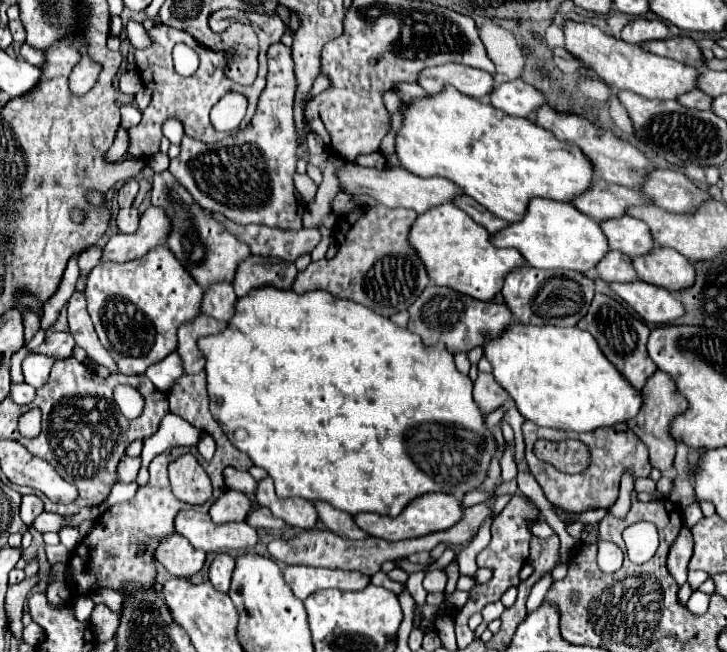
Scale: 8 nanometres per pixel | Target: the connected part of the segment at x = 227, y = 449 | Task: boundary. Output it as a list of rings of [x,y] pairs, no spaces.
[[[220,437],[220,447],[216,449],[212,461],[210,461],[210,463],[204,461],[204,469],[206,469],[206,473],[210,475],[212,485],[214,485],[214,495],[212,495],[202,507],[198,507],[200,511],[206,513],[206,511],[210,509],[210,505],[228,489],[226,483],[224,483],[222,471],[224,471],[226,467],[238,467],[238,461],[240,461],[240,459],[242,459],[242,453],[236,451],[236,449],[232,447],[232,443],[230,443],[226,437],[224,437],[224,439]]]

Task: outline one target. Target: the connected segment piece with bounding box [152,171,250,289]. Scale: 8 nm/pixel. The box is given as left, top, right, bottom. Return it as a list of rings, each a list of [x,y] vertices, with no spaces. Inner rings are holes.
[[[162,171],[154,175],[152,205],[164,207],[164,211],[170,215],[172,233],[166,245],[182,263],[182,267],[194,277],[194,281],[198,281],[202,289],[208,289],[212,283],[220,283],[220,281],[232,283],[238,263],[250,257],[248,245],[238,241],[234,235],[230,235],[218,221],[210,219],[210,215],[206,215],[206,211],[202,211],[202,207],[194,203],[192,195],[188,195],[186,189],[174,181],[170,171]]]

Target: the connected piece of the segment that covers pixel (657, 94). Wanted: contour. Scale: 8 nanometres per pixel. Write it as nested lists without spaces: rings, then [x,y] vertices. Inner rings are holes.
[[[568,21],[564,25],[564,35],[566,35],[566,49],[572,55],[576,55],[582,65],[590,67],[610,87],[630,89],[648,99],[678,99],[678,95],[696,89],[696,79],[700,75],[696,69],[676,63],[674,59],[668,57],[650,55],[642,51],[638,45],[628,45],[622,39],[602,33],[594,25]]]

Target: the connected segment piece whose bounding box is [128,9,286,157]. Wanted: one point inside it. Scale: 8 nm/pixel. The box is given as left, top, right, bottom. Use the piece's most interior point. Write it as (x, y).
(189, 99)

